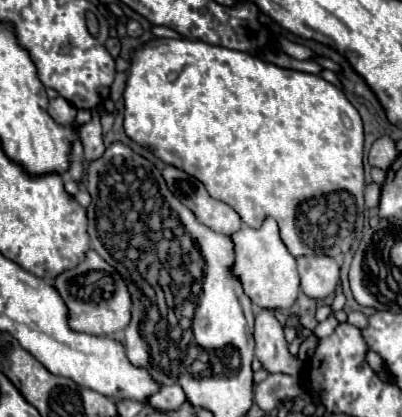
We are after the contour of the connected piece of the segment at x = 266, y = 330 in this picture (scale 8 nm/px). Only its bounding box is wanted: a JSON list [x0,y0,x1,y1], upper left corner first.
[255,310,303,376]

